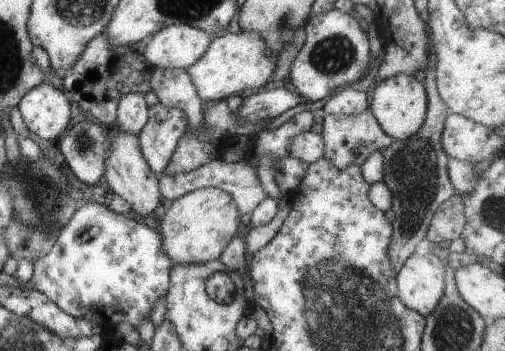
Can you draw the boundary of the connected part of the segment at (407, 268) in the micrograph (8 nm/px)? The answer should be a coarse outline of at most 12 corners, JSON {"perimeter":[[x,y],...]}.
{"perimeter":[[414,253],[396,274],[398,297],[423,317],[443,297],[446,264]]}

